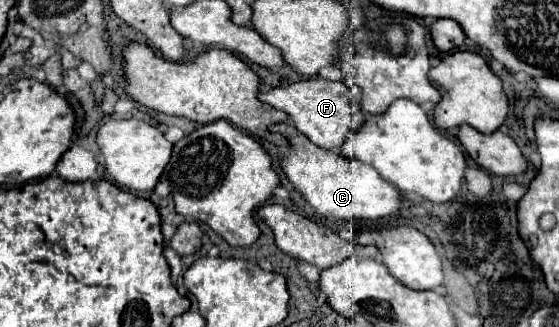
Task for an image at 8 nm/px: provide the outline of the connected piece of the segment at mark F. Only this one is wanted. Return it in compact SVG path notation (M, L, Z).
M312 78L272 88L268 92L258 92L258 98L274 106L276 110L286 112L288 118L294 122L294 126L306 138L310 138L310 142L326 150L338 150L342 146L342 140L346 140L346 134L356 130L364 122L364 116L358 108L358 90L350 90L344 82Z

